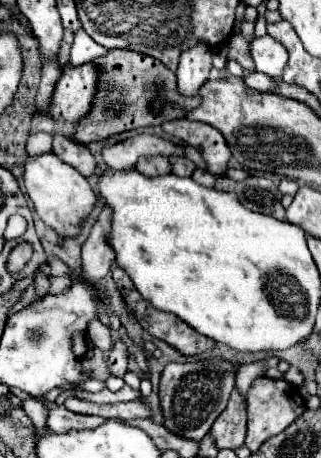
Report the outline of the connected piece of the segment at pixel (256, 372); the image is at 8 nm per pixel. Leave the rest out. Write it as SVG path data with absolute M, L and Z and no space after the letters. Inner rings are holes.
M271 357L268 360L260 360L254 364L240 366L240 370L236 374L236 388L242 390L242 394L246 394L250 388L250 382L254 382L254 378L258 378L258 376L264 376L264 372L268 368L278 366L278 362L280 362L280 358Z

